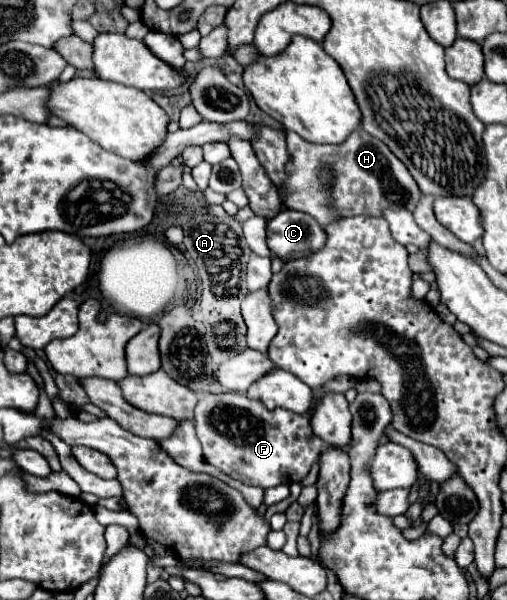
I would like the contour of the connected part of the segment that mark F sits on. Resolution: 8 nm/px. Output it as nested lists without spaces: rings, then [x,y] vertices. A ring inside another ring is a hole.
[[[236,391],[202,395],[194,409],[194,423],[204,459],[210,461],[210,465],[232,479],[262,489],[302,481],[324,447],[324,443],[314,437],[308,415],[298,417],[298,413],[290,413],[288,409],[270,411],[260,401]]]

